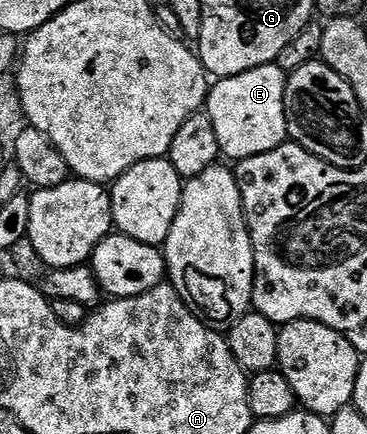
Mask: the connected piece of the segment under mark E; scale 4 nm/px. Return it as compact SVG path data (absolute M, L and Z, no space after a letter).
M281 66L250 68L238 76L219 79L208 91L206 112L214 120L220 153L225 159L239 160L270 152L289 141L284 93L288 83Z

